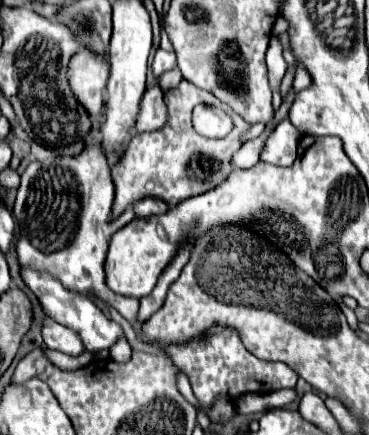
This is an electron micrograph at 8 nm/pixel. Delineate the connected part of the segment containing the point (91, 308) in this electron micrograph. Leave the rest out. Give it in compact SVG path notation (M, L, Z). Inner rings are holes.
M22 270L22 278L24 278L26 286L38 296L38 300L40 300L44 312L46 312L52 320L56 320L58 324L68 326L68 328L72 328L74 332L78 332L80 338L82 338L82 342L84 342L84 348L86 348L88 352L106 350L106 348L110 348L110 346L124 334L122 328L120 328L116 322L108 320L108 318L100 312L100 308L98 308L88 296L82 296L82 294L74 294L74 292L64 290L64 286L62 286L58 280L52 280L52 276L48 276L48 274L38 274L38 272L32 272L32 270Z

